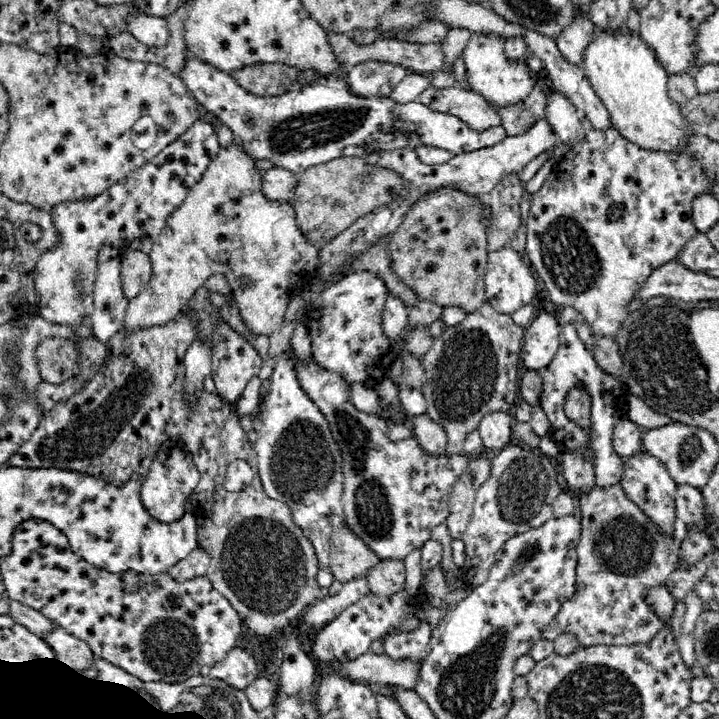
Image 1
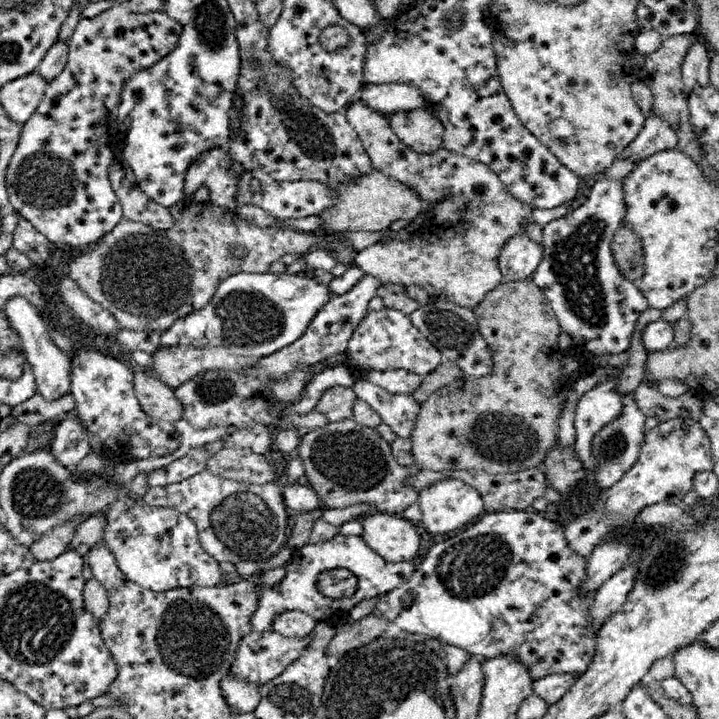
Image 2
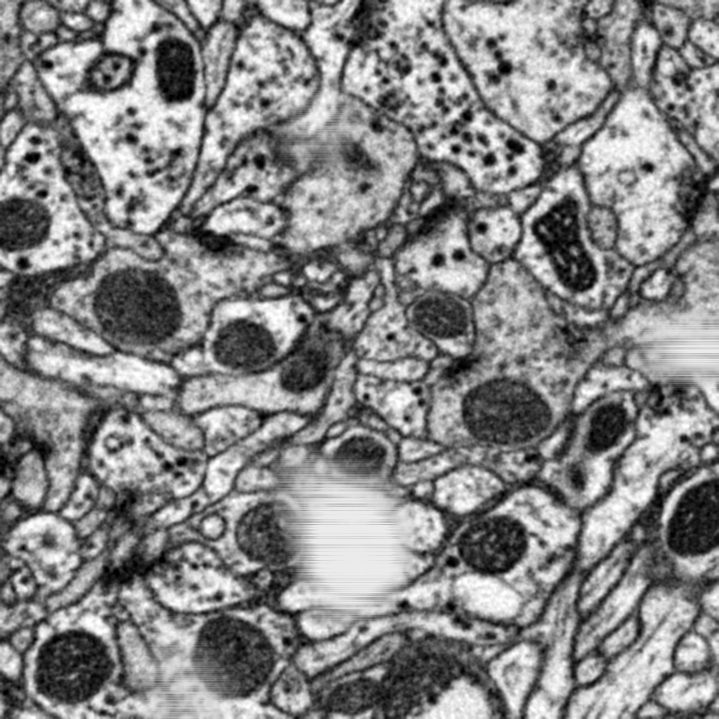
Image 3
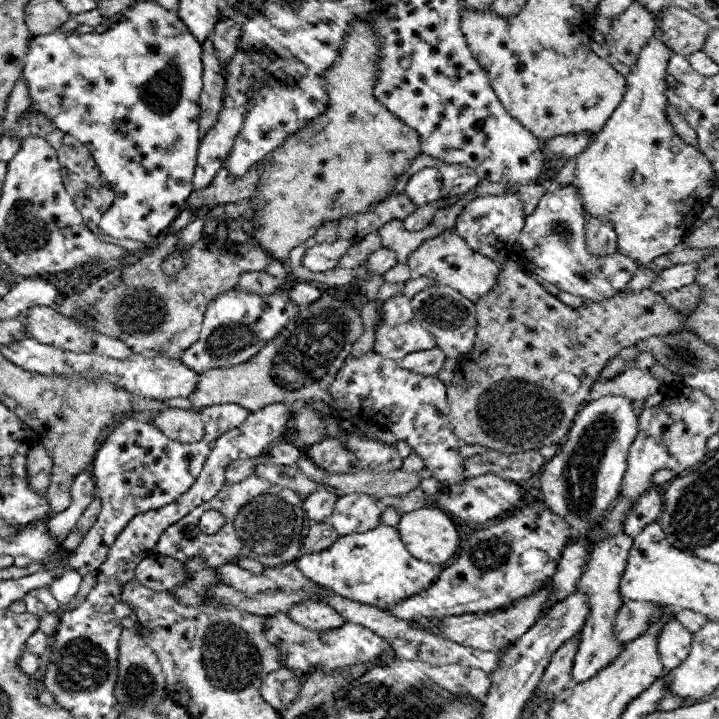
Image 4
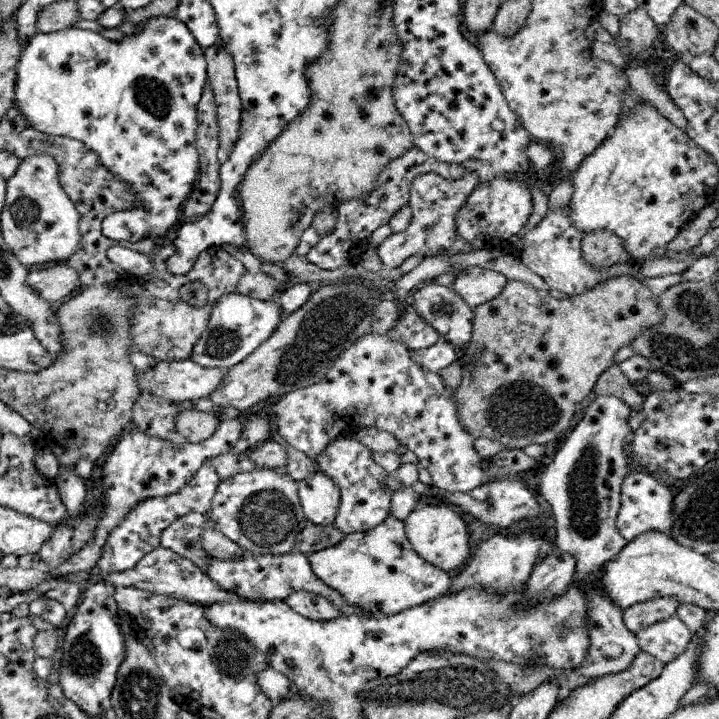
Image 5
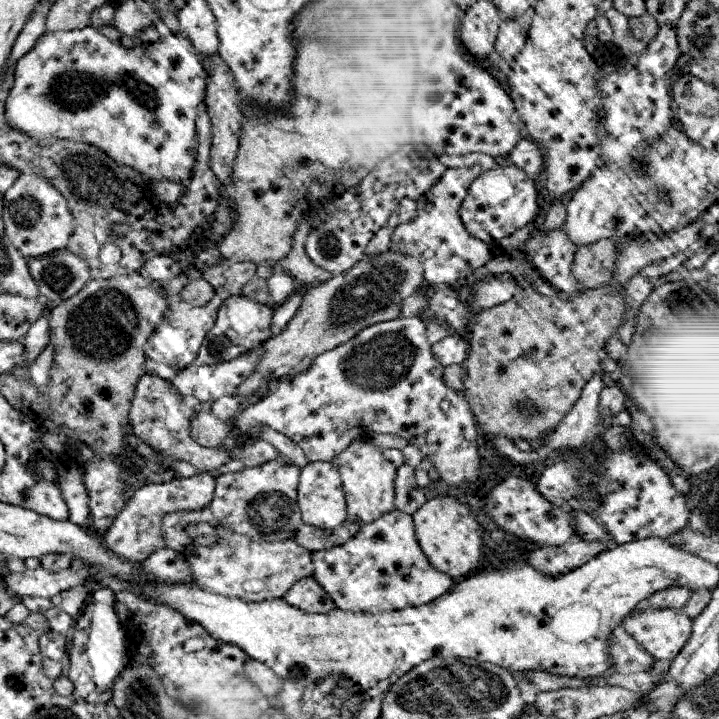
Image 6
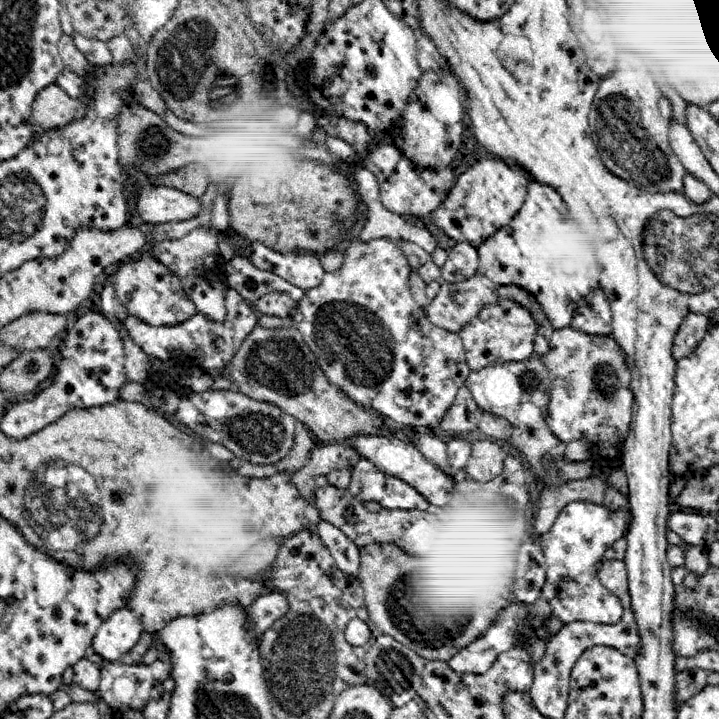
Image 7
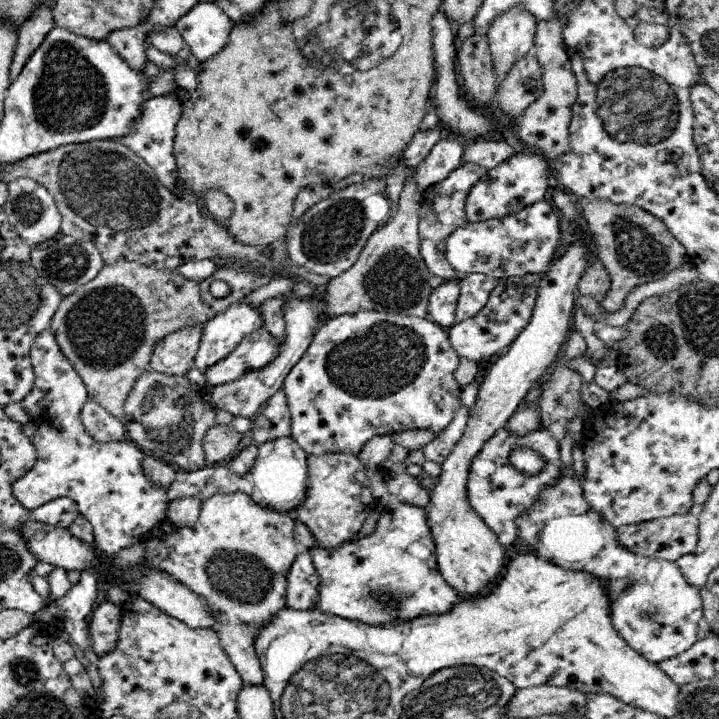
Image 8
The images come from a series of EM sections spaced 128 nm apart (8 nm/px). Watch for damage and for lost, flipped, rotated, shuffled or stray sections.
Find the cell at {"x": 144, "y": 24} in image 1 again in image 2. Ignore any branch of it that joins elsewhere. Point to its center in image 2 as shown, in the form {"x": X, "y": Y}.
{"x": 657, "y": 136}

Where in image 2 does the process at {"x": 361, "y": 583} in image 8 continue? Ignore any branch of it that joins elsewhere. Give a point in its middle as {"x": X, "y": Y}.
{"x": 297, "y": 591}

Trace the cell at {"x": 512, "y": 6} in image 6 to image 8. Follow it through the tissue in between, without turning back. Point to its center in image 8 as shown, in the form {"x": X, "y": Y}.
{"x": 511, "y": 36}

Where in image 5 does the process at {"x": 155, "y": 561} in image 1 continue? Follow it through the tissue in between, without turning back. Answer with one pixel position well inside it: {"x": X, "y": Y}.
{"x": 134, "y": 102}

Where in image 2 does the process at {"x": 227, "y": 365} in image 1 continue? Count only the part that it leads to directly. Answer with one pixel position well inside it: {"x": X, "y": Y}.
{"x": 457, "y": 261}

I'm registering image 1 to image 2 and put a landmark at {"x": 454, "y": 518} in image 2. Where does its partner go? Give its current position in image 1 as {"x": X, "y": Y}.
{"x": 527, "y": 274}

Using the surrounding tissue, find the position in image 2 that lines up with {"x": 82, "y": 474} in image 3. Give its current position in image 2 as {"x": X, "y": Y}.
{"x": 70, "y": 430}

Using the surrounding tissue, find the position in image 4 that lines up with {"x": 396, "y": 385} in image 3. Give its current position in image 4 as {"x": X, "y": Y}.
{"x": 400, "y": 385}

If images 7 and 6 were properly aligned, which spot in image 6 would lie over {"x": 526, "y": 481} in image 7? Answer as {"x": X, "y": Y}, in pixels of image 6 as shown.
{"x": 182, "y": 464}

